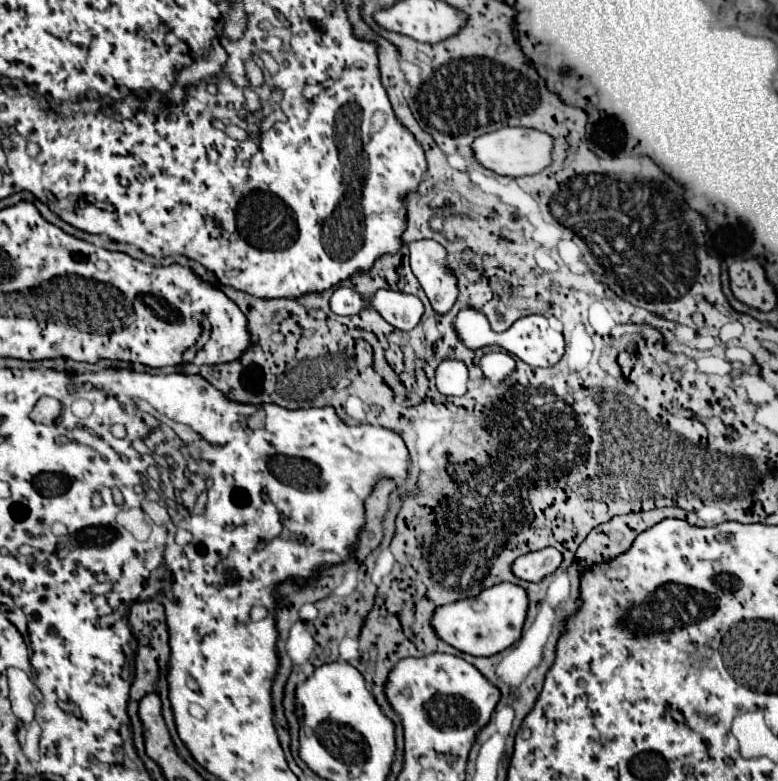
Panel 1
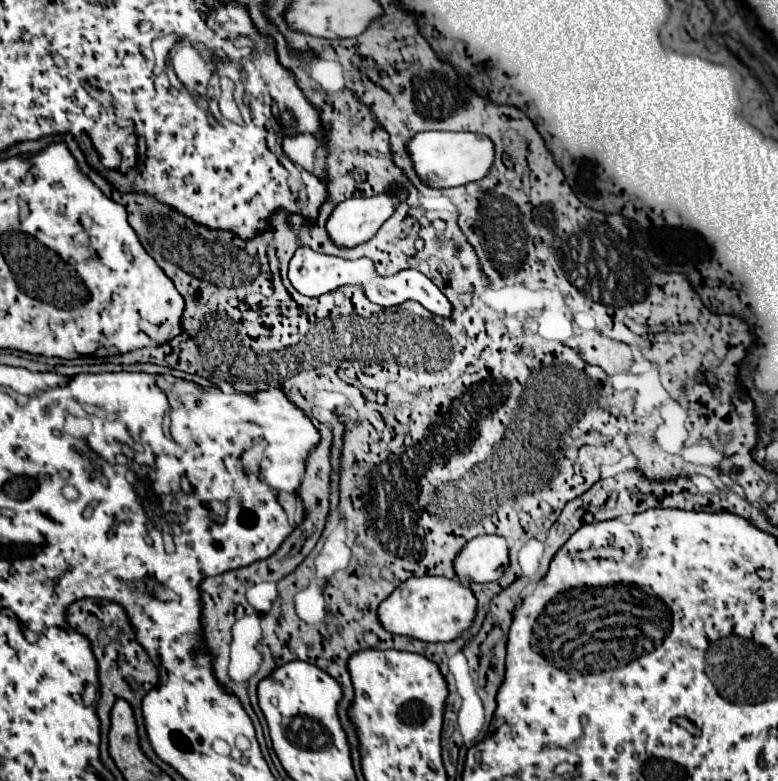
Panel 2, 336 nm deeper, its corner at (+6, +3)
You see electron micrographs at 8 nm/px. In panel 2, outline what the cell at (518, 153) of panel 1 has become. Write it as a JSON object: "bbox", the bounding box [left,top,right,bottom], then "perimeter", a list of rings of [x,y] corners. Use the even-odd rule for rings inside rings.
{"bbox":[408,132,494,188],"perimeter":[[[420,132],[408,142],[414,168],[420,178],[434,188],[462,186],[482,180],[494,166],[494,142],[474,132]]]}

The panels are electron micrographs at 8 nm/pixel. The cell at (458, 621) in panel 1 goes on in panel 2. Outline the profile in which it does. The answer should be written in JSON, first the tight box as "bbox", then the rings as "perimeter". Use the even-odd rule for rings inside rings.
{"bbox":[378,576,478,642],"perimeter":[[[422,576],[422,578],[408,578],[402,582],[378,608],[378,618],[382,626],[392,634],[410,636],[422,642],[452,642],[470,624],[474,624],[478,600],[470,586],[444,576]]]}

